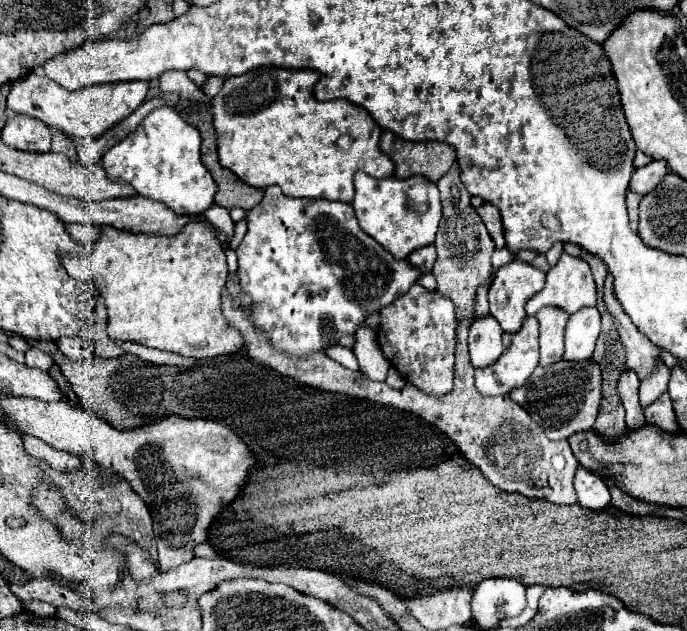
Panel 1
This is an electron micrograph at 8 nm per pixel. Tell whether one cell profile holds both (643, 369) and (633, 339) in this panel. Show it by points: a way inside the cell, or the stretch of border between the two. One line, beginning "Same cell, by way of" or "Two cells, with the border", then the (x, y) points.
Same cell, by way of (645, 354)

